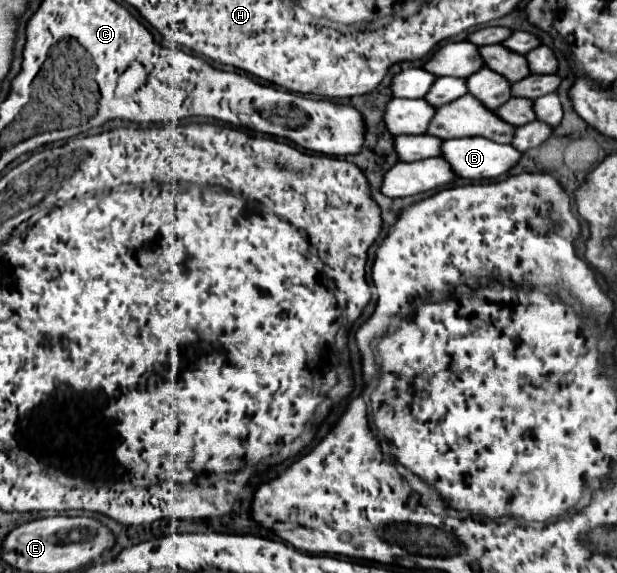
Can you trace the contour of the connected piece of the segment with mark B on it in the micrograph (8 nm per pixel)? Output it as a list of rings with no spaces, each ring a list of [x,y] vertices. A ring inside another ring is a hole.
[[[486,138],[444,140],[440,148],[440,156],[464,180],[498,178],[520,160],[520,152],[510,144],[496,144]]]

